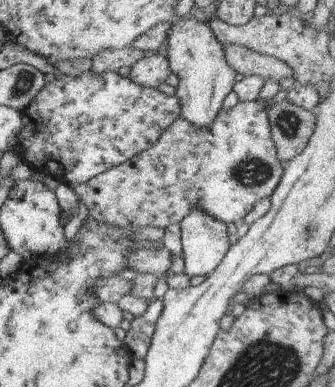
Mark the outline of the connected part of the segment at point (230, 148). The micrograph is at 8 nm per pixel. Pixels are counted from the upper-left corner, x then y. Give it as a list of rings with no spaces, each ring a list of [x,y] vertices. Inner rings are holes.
[[[236,102],[232,108],[228,110],[218,110],[214,122],[212,122],[212,128],[206,126],[206,128],[196,128],[192,124],[182,120],[178,117],[166,128],[160,137],[149,148],[138,152],[132,158],[124,160],[121,164],[115,165],[113,168],[103,171],[101,174],[90,178],[88,182],[79,183],[73,186],[75,189],[75,198],[80,200],[80,204],[86,208],[86,216],[96,220],[96,222],[104,222],[104,224],[110,224],[110,226],[134,226],[134,228],[144,228],[144,226],[154,226],[161,228],[162,230],[168,226],[168,224],[179,224],[182,220],[182,216],[188,212],[188,208],[192,208],[192,204],[198,204],[202,212],[206,212],[208,216],[212,216],[214,220],[218,220],[220,223],[226,225],[226,223],[238,224],[244,220],[245,217],[252,211],[252,208],[266,196],[270,197],[274,188],[280,181],[280,176],[283,167],[277,158],[275,146],[271,140],[271,133],[269,130],[269,123],[267,120],[267,110],[264,109],[258,102]]]

